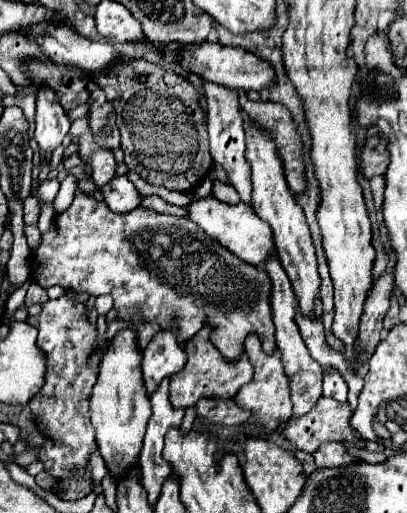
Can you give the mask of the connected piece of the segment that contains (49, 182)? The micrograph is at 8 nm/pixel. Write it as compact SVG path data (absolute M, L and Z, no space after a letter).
M46 178L46 180L36 182L36 186L32 188L32 194L38 198L40 206L44 206L56 198L58 190L60 190L60 182L56 178Z

